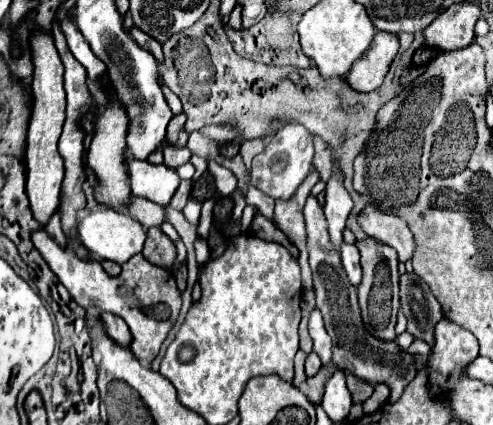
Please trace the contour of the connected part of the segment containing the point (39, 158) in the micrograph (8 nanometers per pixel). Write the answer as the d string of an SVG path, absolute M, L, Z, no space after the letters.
M38 31L30 39L32 49L32 61L34 61L34 109L30 117L28 127L28 139L26 139L26 169L28 169L28 181L26 191L30 197L30 207L34 213L34 219L40 225L46 225L46 221L54 215L56 207L60 205L60 189L64 179L64 159L58 153L58 139L62 133L64 117L66 117L66 93L64 93L64 65L60 61L60 55L54 47L54 41L50 35Z

